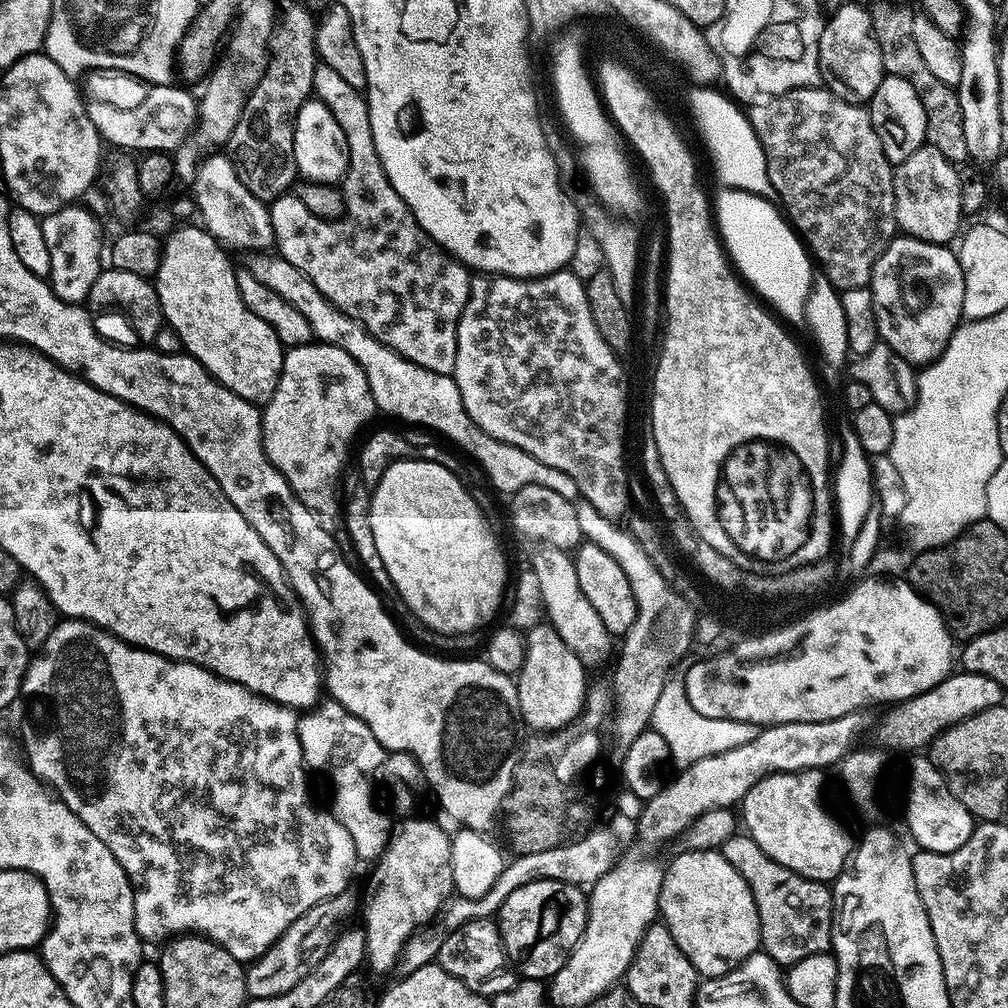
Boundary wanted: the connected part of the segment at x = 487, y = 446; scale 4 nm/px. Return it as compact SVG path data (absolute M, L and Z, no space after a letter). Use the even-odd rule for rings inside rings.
M346 314L336 316L336 336L323 336L319 343L346 350L346 354L350 354L350 358L362 366L370 394L381 413L397 416L408 424L421 424L424 428L441 432L446 439L453 440L466 455L476 459L477 466L488 475L489 482L498 491L511 494L527 484L537 484L554 490L554 494L562 494L562 498L570 501L575 501L580 496L578 486L570 474L562 474L562 470L554 470L554 466L538 462L536 456L526 454L479 428L470 414L466 414L466 406L462 406L462 394L458 394L458 386L451 376L434 374L434 370L426 370L402 358L375 340L366 328Z

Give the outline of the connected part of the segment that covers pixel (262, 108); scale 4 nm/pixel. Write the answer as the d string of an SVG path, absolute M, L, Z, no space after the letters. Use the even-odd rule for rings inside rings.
M303 3L283 9L268 42L268 65L265 73L248 94L241 118L226 145L241 182L256 199L271 202L297 183L294 158L294 130L300 107L313 95L316 54L316 25L313 13Z

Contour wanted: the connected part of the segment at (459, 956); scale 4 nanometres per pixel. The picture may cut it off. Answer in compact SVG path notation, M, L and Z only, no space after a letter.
M491 919L467 920L465 924L458 926L458 930L450 932L442 942L438 956L440 968L446 970L446 974L458 978L458 982L462 982L479 996L499 998L505 992L513 991L518 983L513 965L512 968L508 965L510 957L504 951L500 928Z

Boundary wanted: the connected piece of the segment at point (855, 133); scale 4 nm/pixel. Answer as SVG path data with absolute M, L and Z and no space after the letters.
M824 86L795 88L781 96L784 100L796 100L792 112L772 112L780 104L780 97L770 96L753 103L746 115L766 154L766 170L782 211L814 257L819 271L834 287L869 287L878 258L898 232L894 218L894 166L882 154L882 142L873 137L874 122L870 122L867 107L844 101Z

